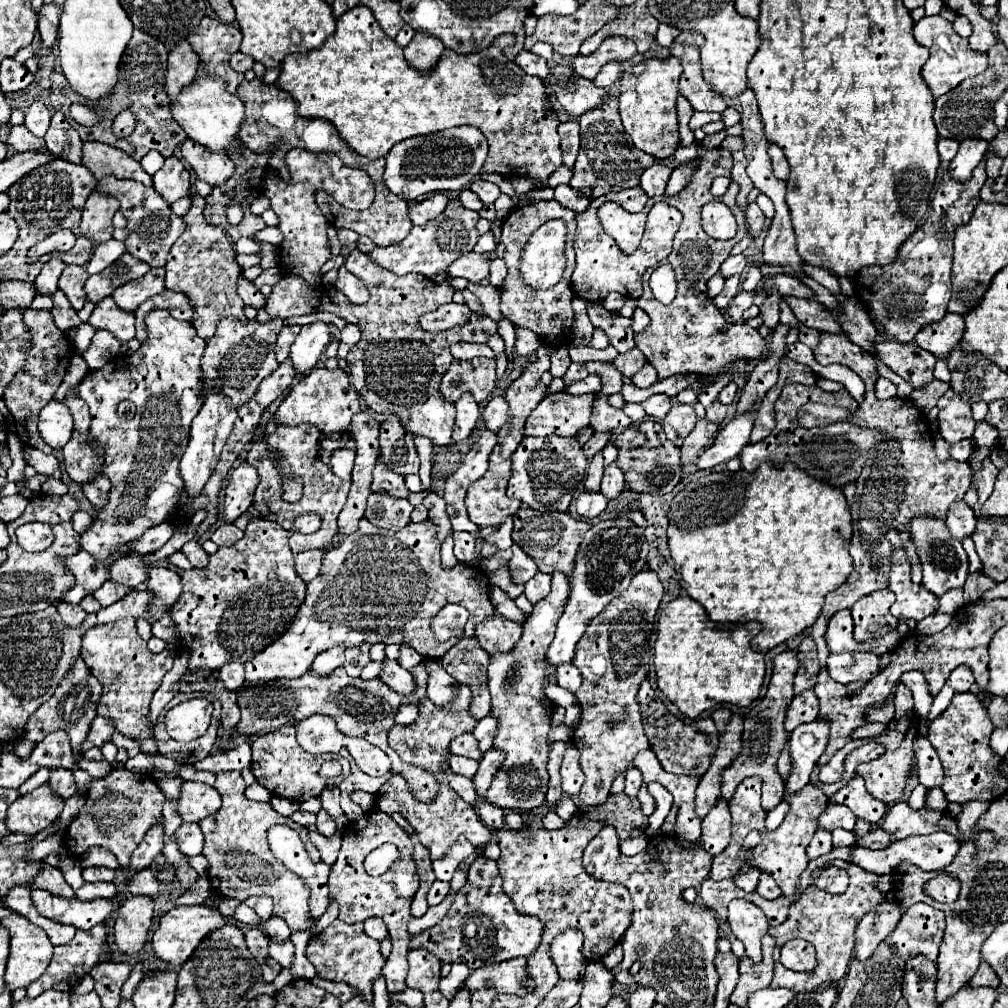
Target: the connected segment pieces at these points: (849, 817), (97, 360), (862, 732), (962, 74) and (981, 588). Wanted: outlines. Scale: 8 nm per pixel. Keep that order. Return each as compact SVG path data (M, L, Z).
M830 805L818 817L818 827L828 829L828 831L834 831L834 829L842 827L842 829L848 829L848 831L854 833L856 817L854 817L854 813L846 805Z
M96 329L90 347L84 351L84 359L88 363L90 369L98 369L102 365L106 365L106 361L110 361L112 357L116 357L120 351L120 343L116 339L112 339L112 333L104 331L104 329Z
M866 723L866 725L862 725L860 729L856 729L856 731L852 733L852 737L854 737L854 739L872 739L872 737L882 735L884 731L886 731L886 725L884 725L884 723Z
M940 15L922 17L914 25L914 37L916 37L916 41L920 45L924 45L930 51L930 59L922 67L922 79L926 81L926 85L932 91L934 97L940 97L940 95L948 93L950 89L954 89L956 85L960 85L968 77L976 77L980 73L984 73L984 69L988 67L986 53L972 51L970 45L968 45L968 41L964 37L960 37L954 31L952 23L946 21L946 19L942 19Z
M978 571L978 573L972 573L964 585L964 599L966 603L968 601L976 601L980 599L988 589L992 589L996 585L996 581L992 577L988 577L986 573Z

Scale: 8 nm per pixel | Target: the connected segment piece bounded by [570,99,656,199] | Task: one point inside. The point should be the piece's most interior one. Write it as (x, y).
(608, 161)

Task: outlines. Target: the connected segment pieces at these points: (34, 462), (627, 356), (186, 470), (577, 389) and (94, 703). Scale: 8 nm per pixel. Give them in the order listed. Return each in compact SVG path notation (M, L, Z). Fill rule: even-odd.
M26 447L26 451L28 451L26 463L32 465L38 473L54 477L54 479L62 479L60 463L58 463L58 459L54 455L46 455L46 453L42 453L38 449L32 449L32 447Z
M634 349L634 351L630 351L630 353L624 353L624 355L618 355L618 357L612 361L612 365L614 365L624 377L636 375L636 373L644 367L644 363L646 363L646 357L644 357L638 349Z
M212 391L208 393L202 409L198 411L198 415L194 417L192 421L192 427L190 427L190 443L180 459L180 475L184 479L184 487L186 487L186 499L184 499L184 505L190 505L204 489L206 481L210 479L216 463L218 463L218 457L220 457L220 451L224 447L224 443L228 441L228 435L234 427L234 421L236 421L236 409L230 405L230 401L220 395L220 391Z
M588 375L584 381L578 381L570 387L566 387L564 391L572 393L572 395L582 395L582 393L598 393L602 389L602 379L600 375Z
M78 657L78 659L76 659L76 665L74 665L74 669L72 669L72 673L68 673L68 677L66 677L66 679L62 681L62 685L56 689L54 697L52 697L50 701L46 701L46 703L28 719L24 737L26 737L28 741L40 743L46 735L50 735L50 733L54 733L54 731L66 731L68 737L70 737L70 743L72 743L74 759L80 759L80 757L82 757L80 747L82 747L82 743L86 741L88 729L90 729L90 725L92 725L92 719L96 717L96 707L98 707L100 693L102 693L100 683L92 677L90 669L88 669L88 667L84 665L84 661Z

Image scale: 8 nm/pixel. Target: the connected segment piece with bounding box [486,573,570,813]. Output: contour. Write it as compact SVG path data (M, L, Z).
M564 573L552 575L552 591L534 605L532 613L522 625L522 637L508 653L494 653L488 665L488 687L492 695L492 711L498 729L494 735L494 749L506 753L502 767L496 771L492 785L486 793L486 801L508 811L532 811L546 799L548 789L548 753L550 753L550 715L554 703L546 697L544 689L556 683L556 665L550 665L546 651L552 643L556 621L562 617L562 609L568 599L568 579Z

